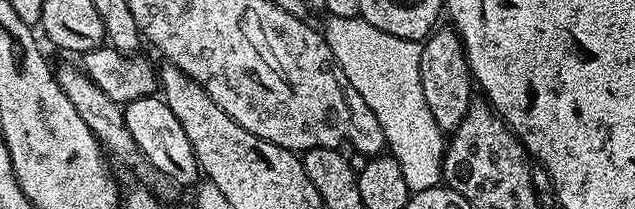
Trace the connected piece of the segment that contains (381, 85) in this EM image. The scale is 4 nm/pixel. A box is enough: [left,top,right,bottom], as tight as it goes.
[323,17,446,192]

